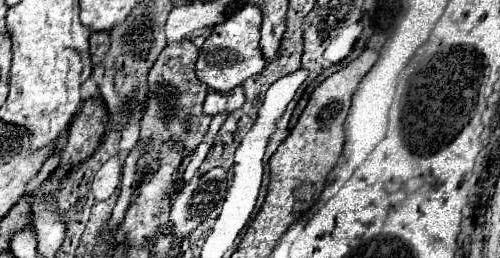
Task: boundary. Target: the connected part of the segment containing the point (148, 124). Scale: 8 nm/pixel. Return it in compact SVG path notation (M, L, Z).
M187 38L179 42L169 42L149 72L147 86L149 86L151 102L141 118L141 138L151 138L151 144L137 164L139 166L137 178L145 174L145 164L149 164L147 162L149 156L153 156L153 152L157 152L157 148L165 140L181 140L181 144L185 144L187 154L191 154L199 146L201 136L209 130L211 118L203 112L203 100L209 90L207 84L203 84L195 74L197 54L199 54L197 48Z

